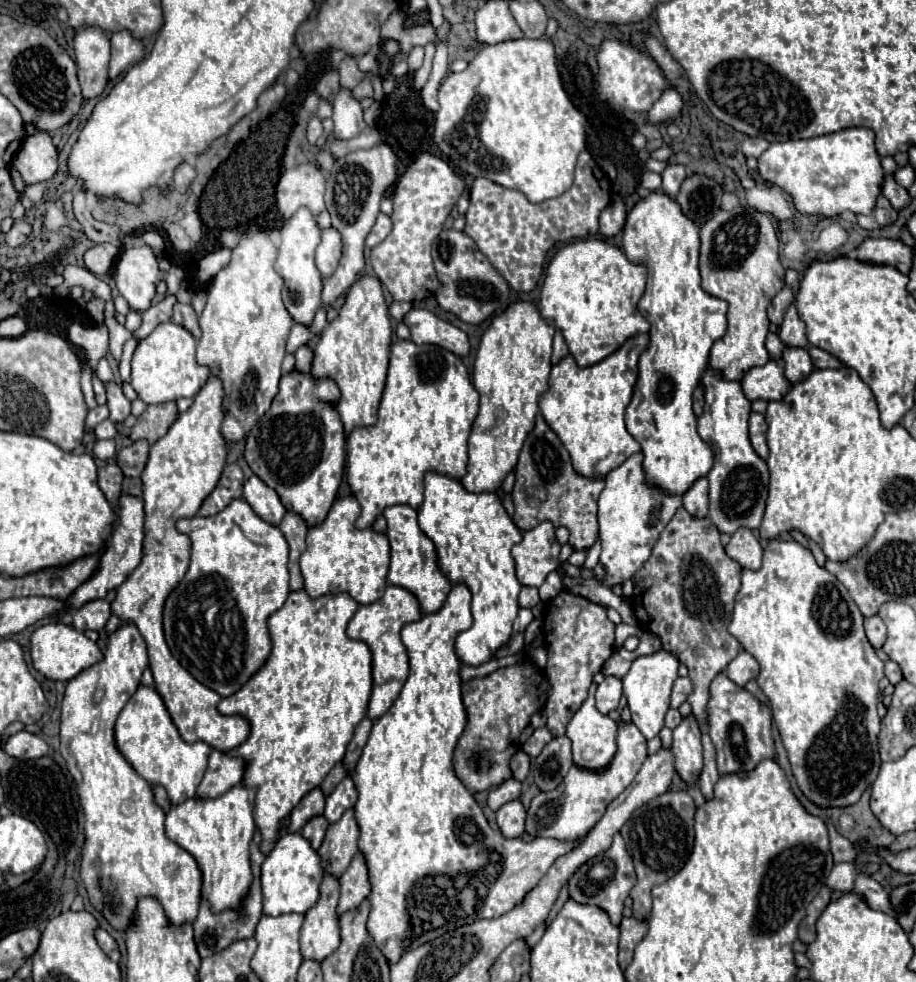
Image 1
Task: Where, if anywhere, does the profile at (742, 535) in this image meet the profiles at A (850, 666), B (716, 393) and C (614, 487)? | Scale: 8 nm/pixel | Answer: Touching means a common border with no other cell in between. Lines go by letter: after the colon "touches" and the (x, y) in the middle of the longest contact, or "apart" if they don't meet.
A: touches (761, 561)
B: touches (746, 528)
C: apart

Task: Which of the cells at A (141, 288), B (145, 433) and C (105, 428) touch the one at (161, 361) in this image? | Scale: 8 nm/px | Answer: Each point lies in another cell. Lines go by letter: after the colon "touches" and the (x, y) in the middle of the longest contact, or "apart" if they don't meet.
A: apart
B: touches (161, 402)
C: apart

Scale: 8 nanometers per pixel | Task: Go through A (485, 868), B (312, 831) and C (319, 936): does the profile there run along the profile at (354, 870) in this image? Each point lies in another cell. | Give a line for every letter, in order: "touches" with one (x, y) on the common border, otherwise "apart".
A: touches (367, 872)
B: apart
C: touches (338, 899)

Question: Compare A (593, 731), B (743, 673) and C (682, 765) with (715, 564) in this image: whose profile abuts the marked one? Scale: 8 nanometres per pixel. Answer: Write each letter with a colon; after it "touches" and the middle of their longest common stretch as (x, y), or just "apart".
A: apart
B: touches (732, 659)
C: touches (701, 746)

